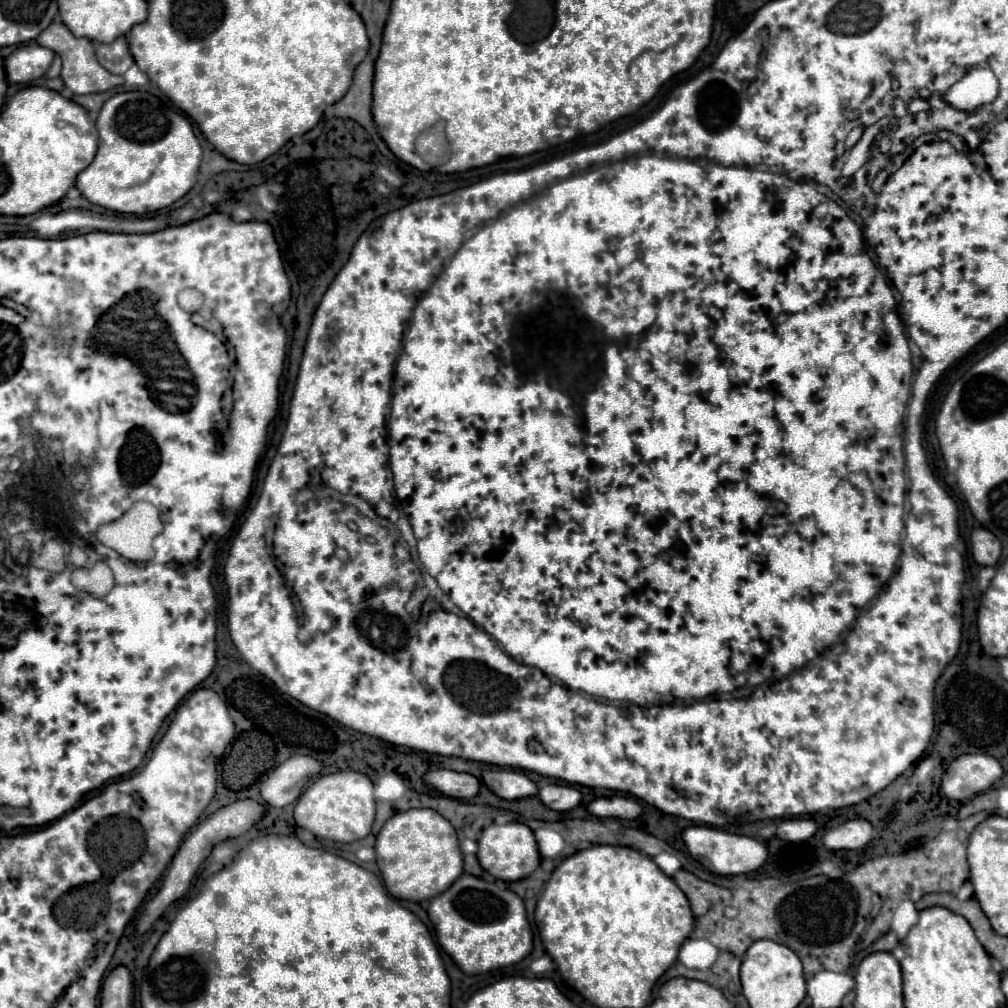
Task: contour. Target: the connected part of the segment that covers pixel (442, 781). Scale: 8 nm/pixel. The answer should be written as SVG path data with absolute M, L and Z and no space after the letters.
M435 769L425 775L425 781L447 797L471 799L479 793L481 781L469 773L457 773L449 769Z

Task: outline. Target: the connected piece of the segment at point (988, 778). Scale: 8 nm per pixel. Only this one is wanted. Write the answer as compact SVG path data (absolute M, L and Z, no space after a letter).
M961 755L945 771L941 789L949 799L971 799L989 789L1003 775L1001 763L991 755Z

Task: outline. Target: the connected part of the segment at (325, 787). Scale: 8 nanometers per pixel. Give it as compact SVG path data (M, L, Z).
M355 771L321 775L307 787L307 791L299 797L295 805L295 823L299 827L311 831L319 839L331 839L339 843L351 843L367 837L371 833L373 819L375 819L373 783L367 775Z

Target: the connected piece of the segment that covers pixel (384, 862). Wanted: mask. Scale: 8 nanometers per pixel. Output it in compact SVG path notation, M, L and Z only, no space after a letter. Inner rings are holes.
M409 809L393 815L379 831L377 867L395 899L423 901L443 893L463 873L463 853L453 825L435 809ZM401 895L401 897L399 897Z

